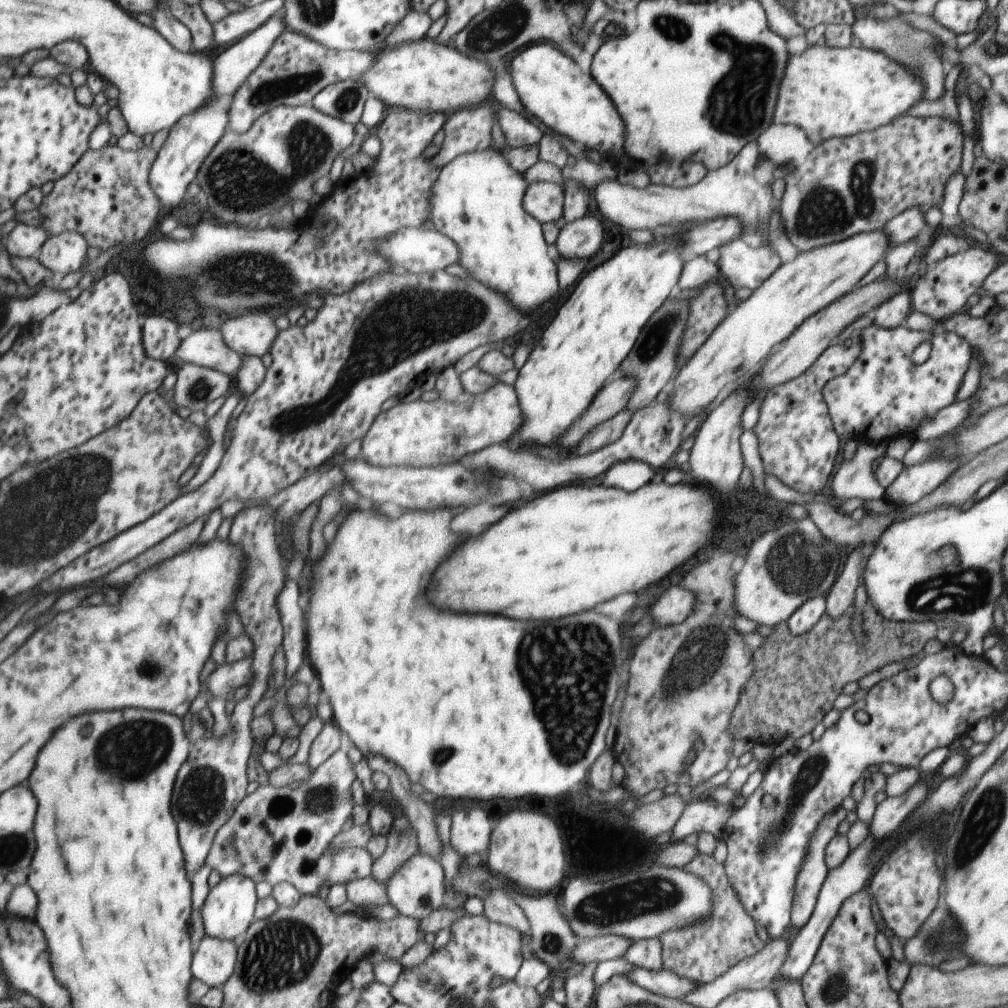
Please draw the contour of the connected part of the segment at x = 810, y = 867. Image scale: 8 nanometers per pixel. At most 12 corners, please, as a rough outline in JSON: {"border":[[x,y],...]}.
{"border":[[848,810],[826,814],[796,874],[791,926],[812,916],[827,880],[828,842]]}

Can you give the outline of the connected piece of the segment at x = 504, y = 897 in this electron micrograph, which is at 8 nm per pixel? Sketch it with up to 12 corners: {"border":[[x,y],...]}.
{"border":[[490,888],[484,900],[488,920],[530,935],[524,911],[508,892]]}

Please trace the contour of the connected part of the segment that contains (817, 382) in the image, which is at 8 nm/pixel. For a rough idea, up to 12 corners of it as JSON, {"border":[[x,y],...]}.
{"border":[[834,342],[765,392],[753,430],[766,474],[818,494],[836,464],[823,388],[863,352]]}

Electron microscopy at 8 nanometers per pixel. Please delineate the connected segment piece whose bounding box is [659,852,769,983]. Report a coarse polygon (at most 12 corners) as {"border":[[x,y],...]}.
{"border":[[723,863],[684,866],[715,892],[715,918],[660,936],[663,968],[712,982],[767,946]]}

